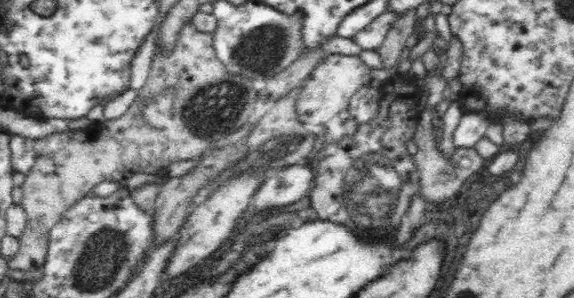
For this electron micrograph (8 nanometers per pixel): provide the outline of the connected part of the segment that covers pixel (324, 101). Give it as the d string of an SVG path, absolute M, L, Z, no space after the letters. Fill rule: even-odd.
M330 54L325 56L321 63L317 63L310 75L299 87L299 93L295 97L295 109L297 120L301 123L321 123L321 117L335 117L339 111L347 111L353 96L361 87L372 83L367 66L359 56Z

